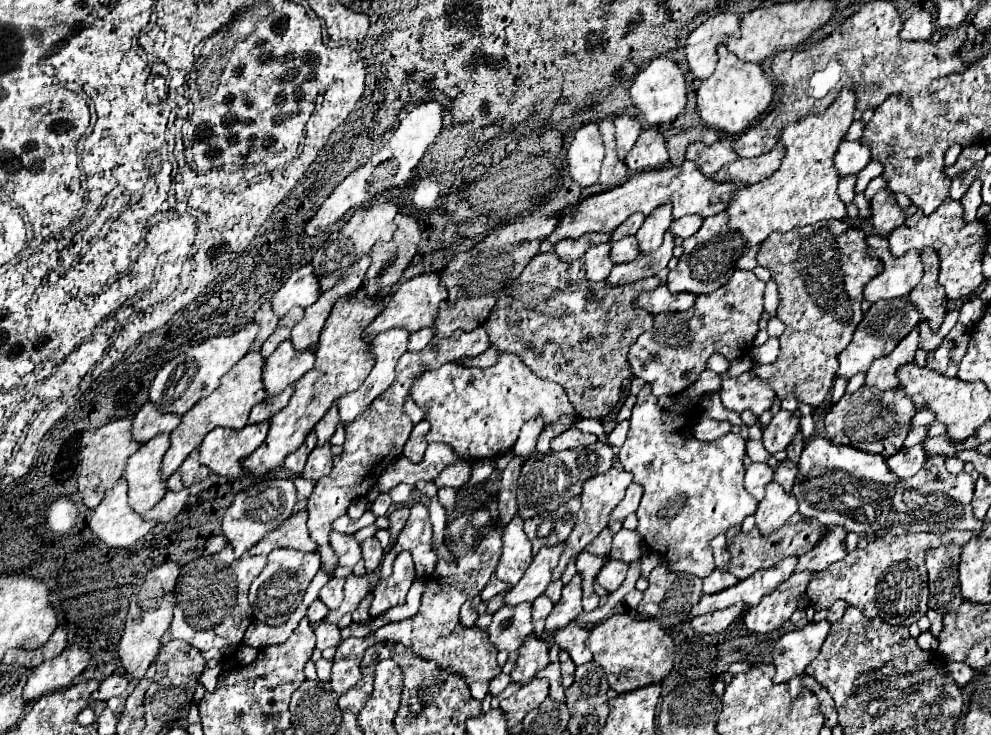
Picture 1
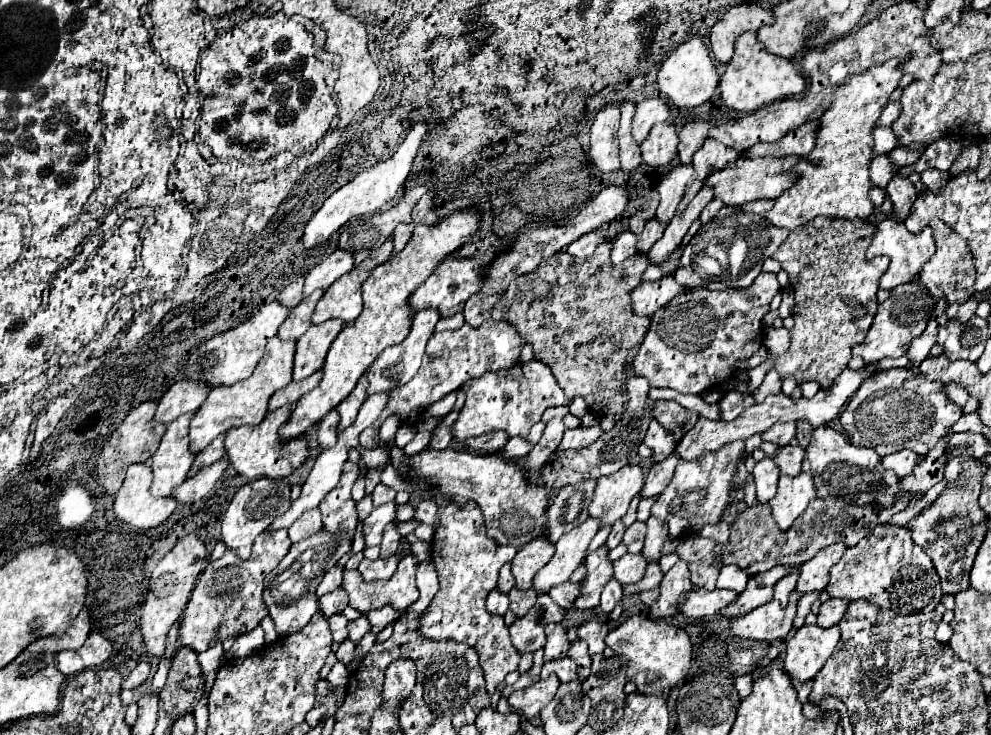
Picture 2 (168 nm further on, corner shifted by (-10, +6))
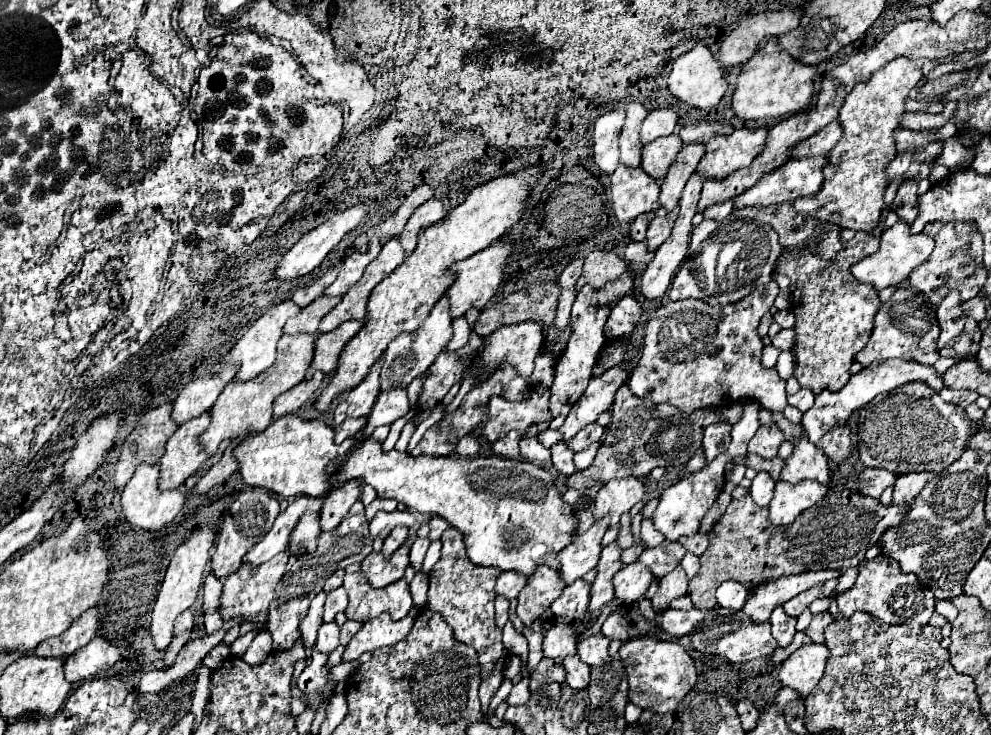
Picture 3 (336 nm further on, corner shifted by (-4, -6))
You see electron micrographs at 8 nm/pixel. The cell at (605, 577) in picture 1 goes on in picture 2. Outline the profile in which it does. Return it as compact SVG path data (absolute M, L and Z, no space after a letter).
M624 554L614 562L614 578L620 584L634 584L644 576L646 560L642 554Z

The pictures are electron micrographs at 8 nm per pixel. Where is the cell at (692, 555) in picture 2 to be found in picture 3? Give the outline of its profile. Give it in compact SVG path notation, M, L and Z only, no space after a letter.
M842 488L830 492L812 510L806 510L796 518L792 526L772 526L768 522L768 508L760 508L744 494L732 500L724 516L708 532L708 550L700 556L700 574L688 584L688 594L674 599L670 608L710 610L716 606L716 588L726 580L736 580L750 590L780 576L800 574L808 570L846 570L858 566L864 554L874 546L886 528L898 526L904 514L900 506L882 506L880 500L862 496L854 488Z

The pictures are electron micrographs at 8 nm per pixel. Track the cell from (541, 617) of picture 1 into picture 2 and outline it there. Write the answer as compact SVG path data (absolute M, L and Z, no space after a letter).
M564 582L564 584L558 584L554 588L550 588L550 598L564 610L570 610L572 604L574 604L574 598L580 594L580 584L570 584L570 582Z

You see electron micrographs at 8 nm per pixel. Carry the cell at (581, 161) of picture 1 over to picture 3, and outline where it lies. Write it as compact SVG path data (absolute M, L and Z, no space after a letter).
M618 108L600 116L594 124L594 162L604 174L612 174L618 166L618 136L624 126L626 110Z

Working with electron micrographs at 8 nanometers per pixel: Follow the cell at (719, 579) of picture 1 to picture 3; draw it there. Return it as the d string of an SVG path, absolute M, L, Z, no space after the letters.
M734 580L720 584L720 588L716 590L718 604L732 608L732 610L742 610L742 606L746 602L746 594L748 594L748 588L740 586L740 582L734 582Z

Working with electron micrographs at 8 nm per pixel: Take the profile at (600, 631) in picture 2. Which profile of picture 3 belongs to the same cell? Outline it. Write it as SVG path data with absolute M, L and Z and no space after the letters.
M598 632L598 634L588 636L578 642L578 656L588 666L604 666L612 660L608 654L608 646L610 646L610 638L606 638L602 632Z

